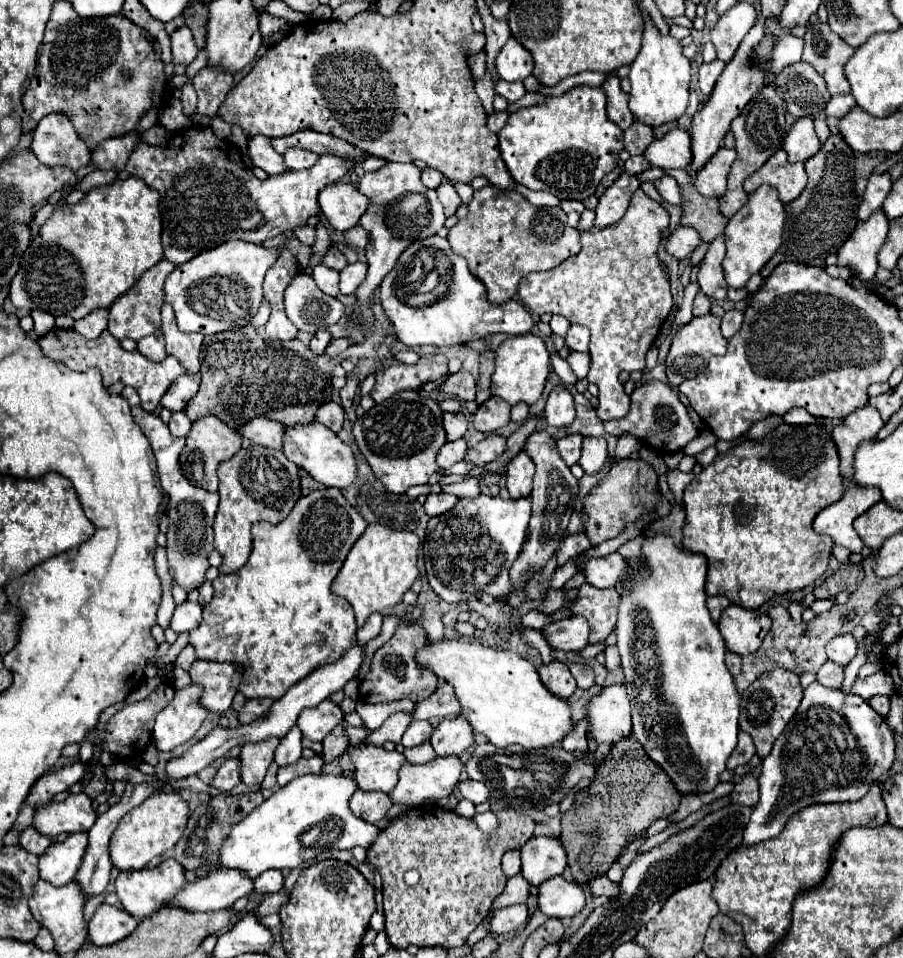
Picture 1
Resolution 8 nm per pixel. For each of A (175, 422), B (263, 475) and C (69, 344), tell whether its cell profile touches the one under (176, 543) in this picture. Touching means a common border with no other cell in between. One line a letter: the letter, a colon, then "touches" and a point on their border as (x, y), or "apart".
A: touches (172, 433)
B: touches (213, 520)
C: touches (139, 399)

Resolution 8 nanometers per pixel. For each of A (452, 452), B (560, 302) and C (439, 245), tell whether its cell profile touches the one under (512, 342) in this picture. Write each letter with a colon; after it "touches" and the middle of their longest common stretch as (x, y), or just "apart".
A: apart
B: apart
C: touches (522, 334)

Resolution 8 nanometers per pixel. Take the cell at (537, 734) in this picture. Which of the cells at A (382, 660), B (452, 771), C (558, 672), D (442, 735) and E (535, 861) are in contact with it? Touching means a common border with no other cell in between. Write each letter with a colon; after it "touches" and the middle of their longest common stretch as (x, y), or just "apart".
A: touches (424, 665)
B: apart
C: touches (547, 686)
D: touches (469, 721)
E: apart

